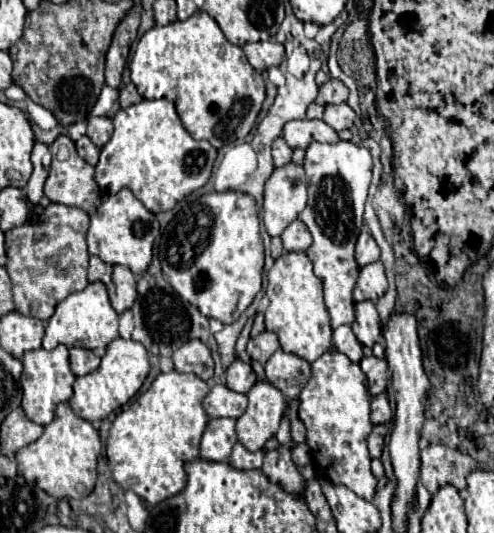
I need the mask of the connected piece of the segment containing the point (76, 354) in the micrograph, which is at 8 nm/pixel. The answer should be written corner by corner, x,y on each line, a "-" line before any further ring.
69,349
69,355
71,355
71,371
75,375
87,375
101,363
101,359
93,355
93,351
89,349

